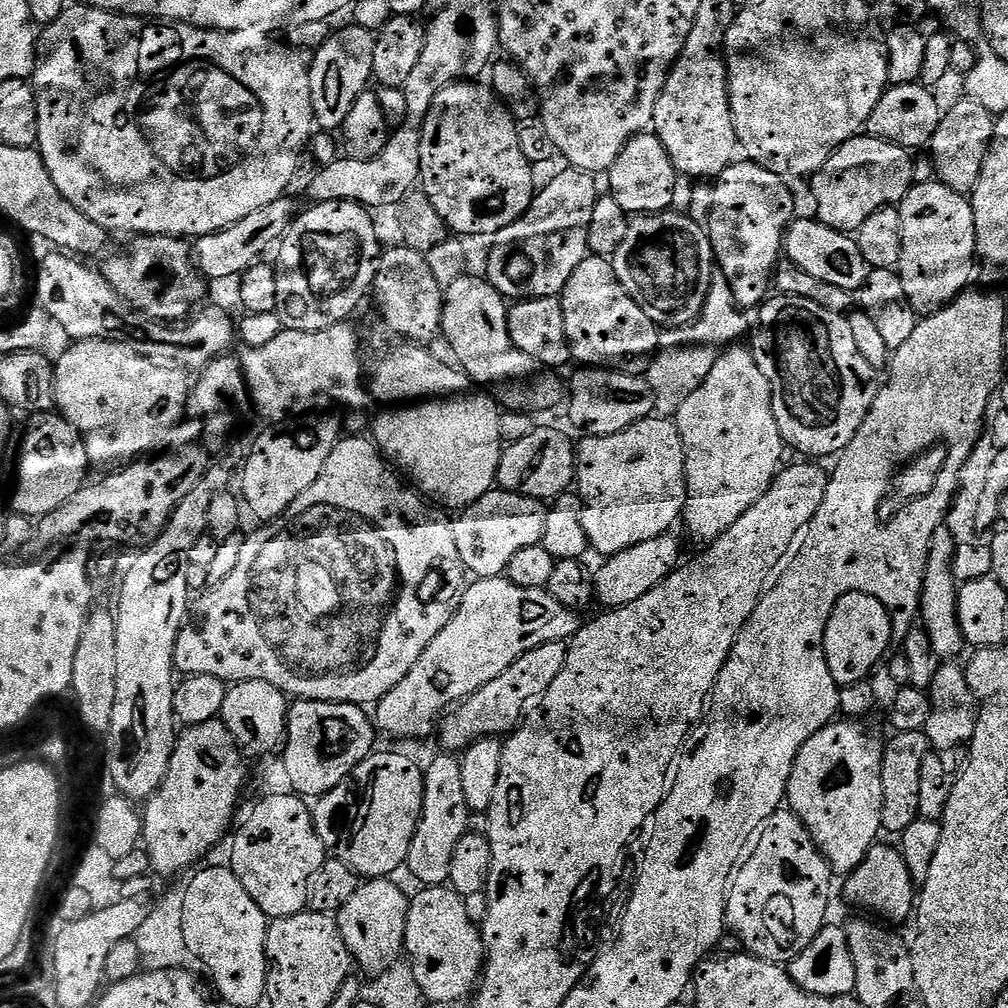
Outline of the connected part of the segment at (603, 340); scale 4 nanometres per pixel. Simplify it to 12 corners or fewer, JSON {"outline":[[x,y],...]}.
{"outline":[[589,255],[559,297],[572,360],[620,370],[658,325],[611,259]]}

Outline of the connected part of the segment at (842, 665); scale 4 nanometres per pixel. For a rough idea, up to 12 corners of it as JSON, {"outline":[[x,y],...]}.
{"outline":[[843,595],[827,620],[837,687],[867,679],[894,635],[883,600]]}

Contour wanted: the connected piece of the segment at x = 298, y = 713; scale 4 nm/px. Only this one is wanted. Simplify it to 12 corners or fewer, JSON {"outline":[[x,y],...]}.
{"outline":[[295,699],[281,762],[316,800],[375,751],[361,705]]}

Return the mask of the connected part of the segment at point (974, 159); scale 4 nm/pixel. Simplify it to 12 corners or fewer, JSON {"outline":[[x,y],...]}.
{"outline":[[970,99],[940,118],[935,179],[970,194],[994,117]]}

